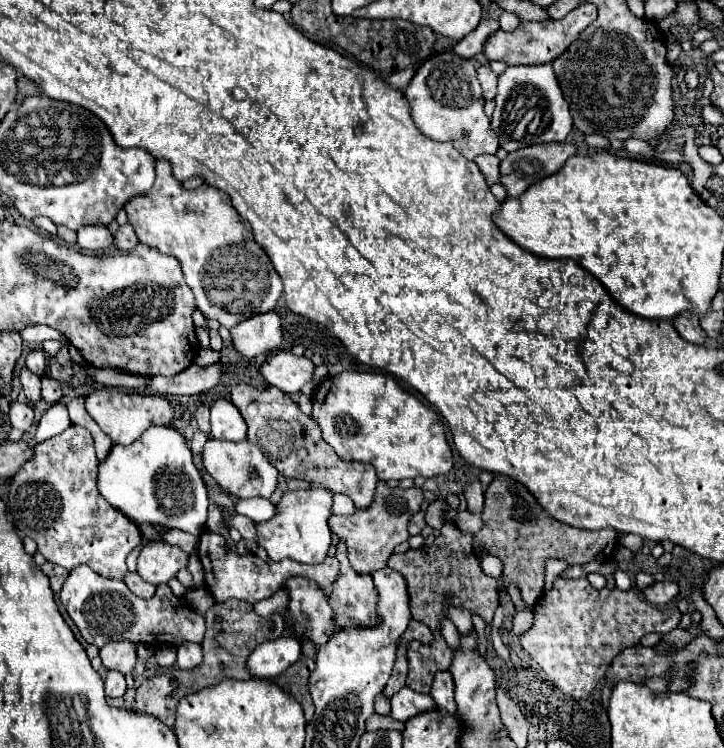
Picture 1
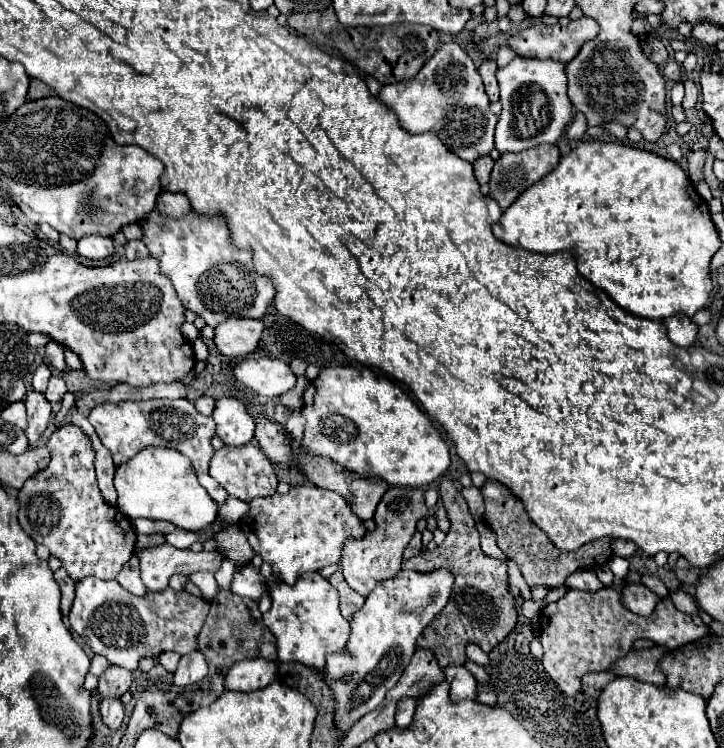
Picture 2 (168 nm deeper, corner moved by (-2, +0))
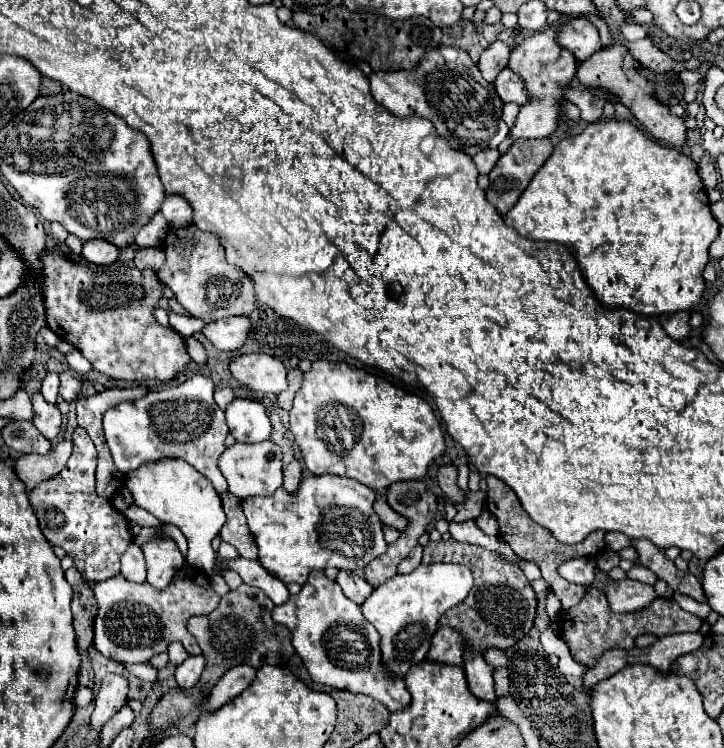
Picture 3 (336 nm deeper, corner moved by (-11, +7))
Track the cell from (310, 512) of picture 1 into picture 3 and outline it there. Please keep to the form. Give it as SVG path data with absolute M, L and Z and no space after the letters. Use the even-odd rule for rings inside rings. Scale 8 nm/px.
M310 475L296 493L278 489L268 497L242 501L248 527L260 549L260 563L282 583L304 585L310 571L338 567L362 571L376 555L386 551L382 523L372 511L376 493L362 483L338 475Z

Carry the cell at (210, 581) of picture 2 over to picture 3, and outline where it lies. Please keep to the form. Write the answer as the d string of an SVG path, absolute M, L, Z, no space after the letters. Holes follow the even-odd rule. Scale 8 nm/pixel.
M158 459L148 461L140 465L136 471L128 473L126 487L132 493L134 505L152 513L156 519L160 519L160 523L172 523L180 527L180 531L188 539L188 553L186 553L188 565L212 577L214 549L210 541L220 533L226 521L220 495L216 493L212 483L184 459Z

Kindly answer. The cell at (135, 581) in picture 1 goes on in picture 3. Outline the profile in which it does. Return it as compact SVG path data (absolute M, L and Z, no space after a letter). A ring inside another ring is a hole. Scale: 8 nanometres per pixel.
M136 543L122 555L122 575L134 583L146 581L146 559Z

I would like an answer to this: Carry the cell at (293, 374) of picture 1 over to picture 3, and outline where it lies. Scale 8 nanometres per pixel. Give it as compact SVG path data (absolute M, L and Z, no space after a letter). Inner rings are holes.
M266 353L240 355L230 363L232 375L252 391L262 393L282 393L288 387L288 369L286 365Z

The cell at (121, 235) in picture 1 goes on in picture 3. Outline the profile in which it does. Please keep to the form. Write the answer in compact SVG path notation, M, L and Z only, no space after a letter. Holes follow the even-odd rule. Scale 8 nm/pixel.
M150 247L150 249L138 249L134 257L134 265L138 269L144 267L160 267L164 263L164 249L162 247Z

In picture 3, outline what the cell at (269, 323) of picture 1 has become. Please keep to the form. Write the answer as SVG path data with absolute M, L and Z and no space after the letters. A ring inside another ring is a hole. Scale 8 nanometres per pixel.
M224 317L208 327L204 327L204 335L212 341L212 345L220 351L236 351L240 349L250 333L252 321L250 317Z

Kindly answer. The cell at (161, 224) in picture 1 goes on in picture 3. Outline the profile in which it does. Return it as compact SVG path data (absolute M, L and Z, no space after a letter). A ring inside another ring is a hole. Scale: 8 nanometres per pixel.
M170 229L164 239L166 263L158 269L158 275L166 287L176 293L178 303L190 311L192 317L204 319L206 323L218 321L230 315L250 315L258 309L258 299L250 275L240 267L230 265L224 257L224 247L216 235L196 229Z

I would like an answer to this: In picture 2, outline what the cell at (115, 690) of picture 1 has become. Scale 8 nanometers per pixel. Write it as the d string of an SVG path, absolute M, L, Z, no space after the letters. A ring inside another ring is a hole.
M117 700L117 702L101 702L99 712L101 712L103 724L105 724L111 732L119 730L119 726L121 726L121 722L123 722L123 704L121 704L121 700Z

